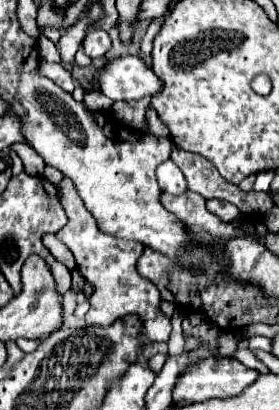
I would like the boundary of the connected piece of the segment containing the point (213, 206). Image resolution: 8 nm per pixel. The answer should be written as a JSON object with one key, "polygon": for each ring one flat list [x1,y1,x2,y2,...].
{"polygon":[[208,199,208,201,206,201,206,207,208,207,210,213,214,213,216,217,220,217,220,219,226,221,226,223,240,215,240,211,238,211,236,205,232,205,232,203,228,203,228,201,222,201,222,199,220,199,220,201,218,201,218,199]]}

